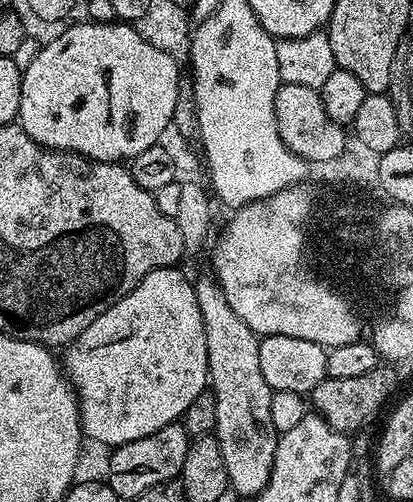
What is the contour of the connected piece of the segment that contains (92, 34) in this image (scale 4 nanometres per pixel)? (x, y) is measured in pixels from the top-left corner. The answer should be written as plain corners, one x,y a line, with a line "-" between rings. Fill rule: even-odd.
127,22
68,23
60,36
40,47
39,53
22,71
21,102
17,123
44,148
76,152
101,162
130,161
131,157
158,144
161,130
174,118
181,81
176,57
151,45
135,26

